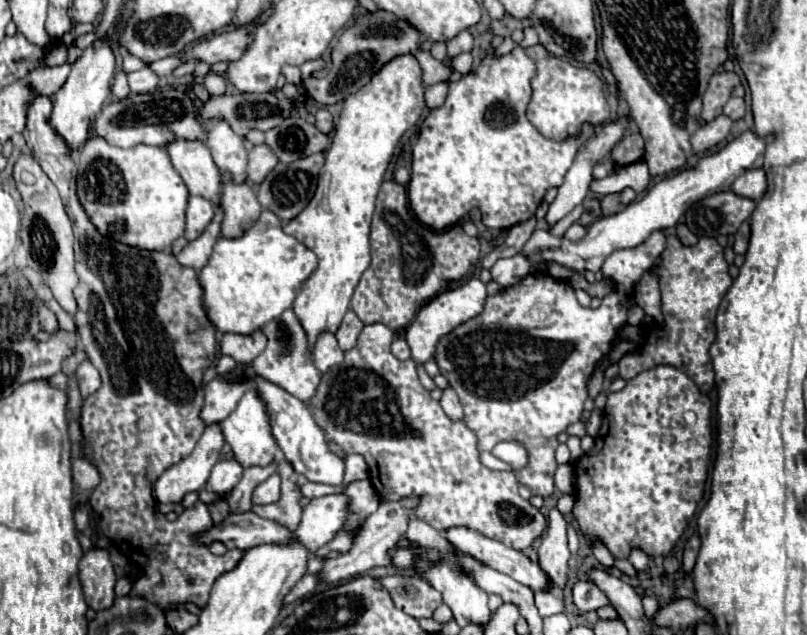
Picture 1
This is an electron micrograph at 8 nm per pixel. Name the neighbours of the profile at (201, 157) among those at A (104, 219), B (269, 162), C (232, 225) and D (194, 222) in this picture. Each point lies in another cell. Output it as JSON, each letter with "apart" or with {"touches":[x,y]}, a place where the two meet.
{"A":{"touches":[177,171]},"B":"apart","C":{"touches":[220,195]},"D":{"touches":[203,197]}}

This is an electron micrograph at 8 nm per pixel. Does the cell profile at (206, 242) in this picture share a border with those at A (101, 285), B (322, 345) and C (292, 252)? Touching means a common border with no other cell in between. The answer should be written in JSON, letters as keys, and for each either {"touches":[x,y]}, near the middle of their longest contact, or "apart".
{"A":{"touches":[184,265]},"B":"apart","C":{"touches":[210,255]}}

